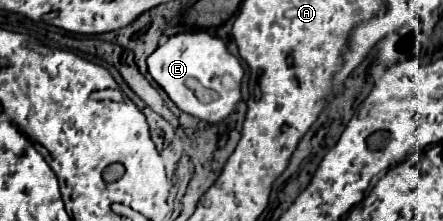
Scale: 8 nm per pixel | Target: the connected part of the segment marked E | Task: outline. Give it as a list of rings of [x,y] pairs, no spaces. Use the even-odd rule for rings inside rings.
[[[206,31],[178,33],[168,37],[148,57],[148,73],[168,93],[180,111],[200,121],[208,121],[210,125],[220,123],[224,117],[234,113],[238,101],[242,99],[240,83],[244,77],[244,67],[234,55],[228,53],[222,39]]]

